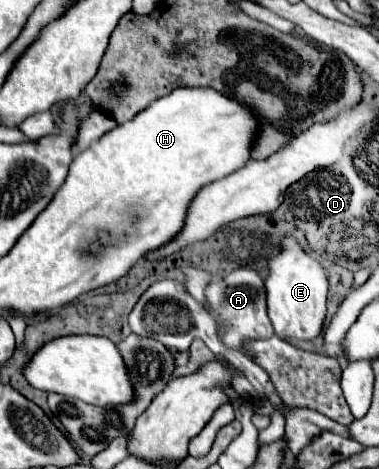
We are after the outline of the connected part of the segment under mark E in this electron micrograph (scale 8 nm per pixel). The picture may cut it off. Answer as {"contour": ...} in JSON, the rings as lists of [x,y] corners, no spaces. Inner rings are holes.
{"contour":[[[284,236],[280,252],[268,260],[266,304],[274,332],[294,340],[314,340],[322,332],[326,318],[326,292],[328,280],[324,268],[304,252],[294,236]]]}

